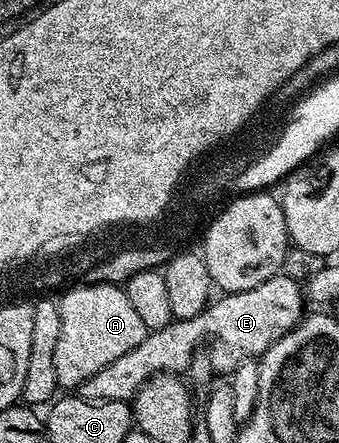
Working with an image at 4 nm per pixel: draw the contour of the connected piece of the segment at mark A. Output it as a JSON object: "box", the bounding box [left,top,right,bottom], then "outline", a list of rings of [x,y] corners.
{"box":[54,284,150,390],"outline":[[[114,284],[70,287],[59,297],[58,303],[62,331],[58,333],[58,347],[54,350],[54,371],[64,390],[79,389],[90,374],[98,374],[102,366],[110,366],[110,362],[122,358],[122,354],[130,354],[150,331],[142,318],[138,318],[134,306],[130,306],[123,287]]]}

